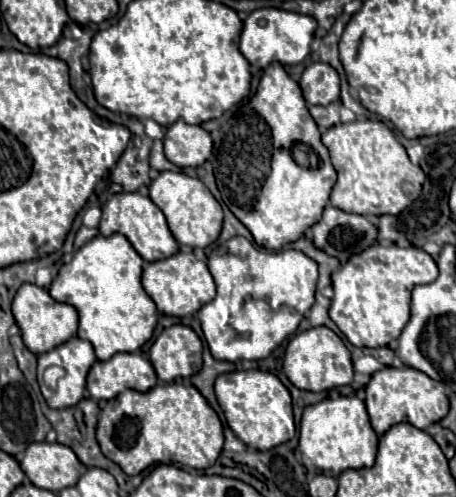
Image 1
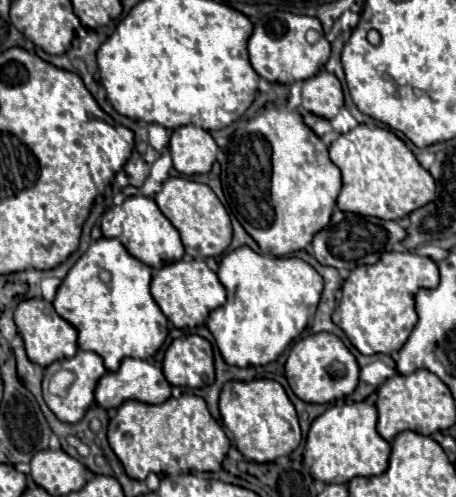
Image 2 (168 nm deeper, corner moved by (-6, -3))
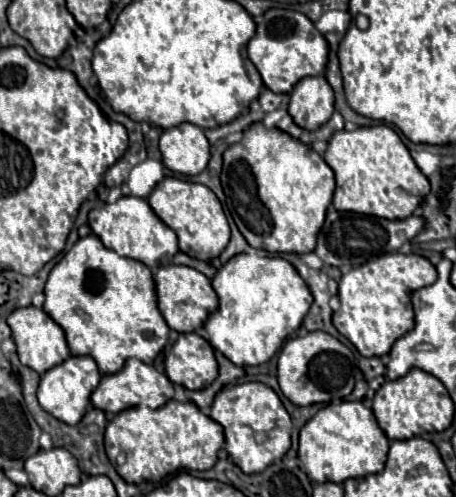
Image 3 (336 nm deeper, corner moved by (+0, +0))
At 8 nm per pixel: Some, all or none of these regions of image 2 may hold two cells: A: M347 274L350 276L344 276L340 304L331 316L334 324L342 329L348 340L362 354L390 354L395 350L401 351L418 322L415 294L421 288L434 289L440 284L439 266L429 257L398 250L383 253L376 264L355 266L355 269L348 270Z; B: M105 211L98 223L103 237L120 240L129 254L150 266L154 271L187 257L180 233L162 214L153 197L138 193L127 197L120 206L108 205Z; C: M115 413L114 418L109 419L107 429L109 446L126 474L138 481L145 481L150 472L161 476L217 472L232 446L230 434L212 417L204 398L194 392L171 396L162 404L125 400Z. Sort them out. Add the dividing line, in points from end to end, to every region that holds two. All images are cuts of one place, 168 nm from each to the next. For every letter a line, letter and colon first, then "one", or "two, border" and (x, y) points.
A: one
B: one
C: one

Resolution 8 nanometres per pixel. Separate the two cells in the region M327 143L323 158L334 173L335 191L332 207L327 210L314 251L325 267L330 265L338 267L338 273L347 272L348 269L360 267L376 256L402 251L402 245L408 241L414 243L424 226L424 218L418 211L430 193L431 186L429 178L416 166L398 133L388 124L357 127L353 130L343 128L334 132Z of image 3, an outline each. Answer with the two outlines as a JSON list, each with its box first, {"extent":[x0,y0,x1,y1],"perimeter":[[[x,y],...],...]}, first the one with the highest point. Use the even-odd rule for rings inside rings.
[{"extent":[323,125,431,220],"perimeter":[[[385,125],[337,130],[323,154],[335,176],[332,207],[339,212],[402,220],[418,213],[431,191],[429,178],[414,163],[398,133]]]},{"extent":[314,207,424,273],"perimeter":[[[330,207],[324,220],[322,230],[317,237],[314,253],[322,259],[325,267],[338,267],[338,273],[357,268],[368,260],[390,252],[402,251],[402,245],[414,240],[423,230],[424,218],[420,213],[402,220],[384,219],[381,217],[366,216],[359,213],[339,212]]]}]

